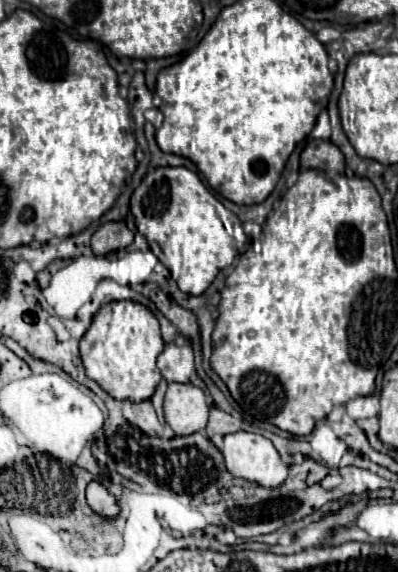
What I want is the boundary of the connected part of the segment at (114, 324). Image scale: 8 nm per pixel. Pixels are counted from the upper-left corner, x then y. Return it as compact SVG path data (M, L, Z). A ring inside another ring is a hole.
M119 301L101 307L93 317L91 329L81 339L81 359L87 371L87 377L97 381L103 391L113 399L141 403L153 397L161 373L155 365L165 343L157 319L143 305L133 305L131 301Z

